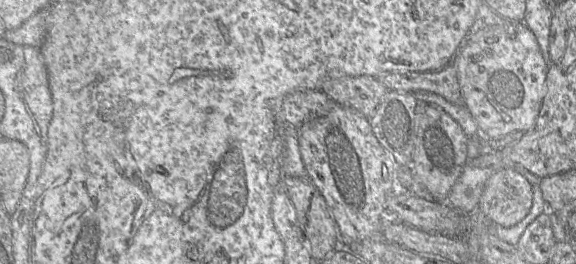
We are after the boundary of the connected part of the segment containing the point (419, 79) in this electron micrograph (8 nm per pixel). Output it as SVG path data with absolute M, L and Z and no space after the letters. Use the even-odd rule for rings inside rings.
M450 63L437 71L425 72L389 72L376 77L388 91L403 93L427 91L438 94L447 101L464 105L455 65Z

